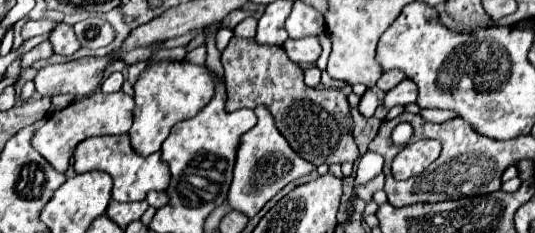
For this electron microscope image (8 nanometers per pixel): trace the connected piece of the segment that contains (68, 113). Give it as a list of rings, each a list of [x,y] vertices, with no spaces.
[[[93,93],[89,97],[81,97],[81,99],[75,99],[69,107],[61,109],[61,111],[53,111],[45,125],[41,125],[35,133],[33,133],[33,139],[31,139],[31,145],[37,153],[41,153],[55,171],[67,171],[69,167],[69,159],[75,151],[75,147],[87,139],[87,137],[93,137],[93,135],[123,135],[131,129],[131,123],[133,123],[133,107],[135,107],[135,101],[131,95],[127,93]]]

